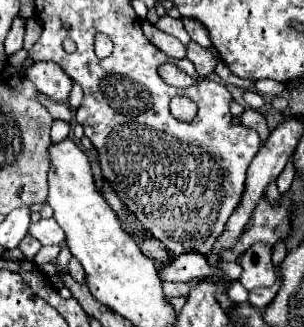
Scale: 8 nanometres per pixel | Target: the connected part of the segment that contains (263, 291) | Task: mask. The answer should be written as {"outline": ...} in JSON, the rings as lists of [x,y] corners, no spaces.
{"outline":[[[279,280],[271,286],[271,288],[257,288],[257,290],[251,290],[249,292],[249,302],[259,308],[259,310],[265,310],[267,304],[273,300],[273,296],[279,292]]]}

